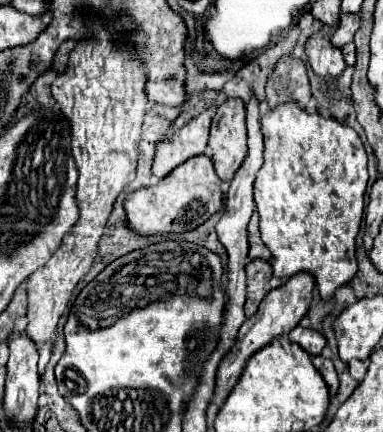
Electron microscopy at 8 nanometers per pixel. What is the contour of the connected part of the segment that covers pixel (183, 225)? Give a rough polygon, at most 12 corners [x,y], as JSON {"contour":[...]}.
{"contour":[[211,160],[125,196],[139,236],[189,232],[223,206]]}

